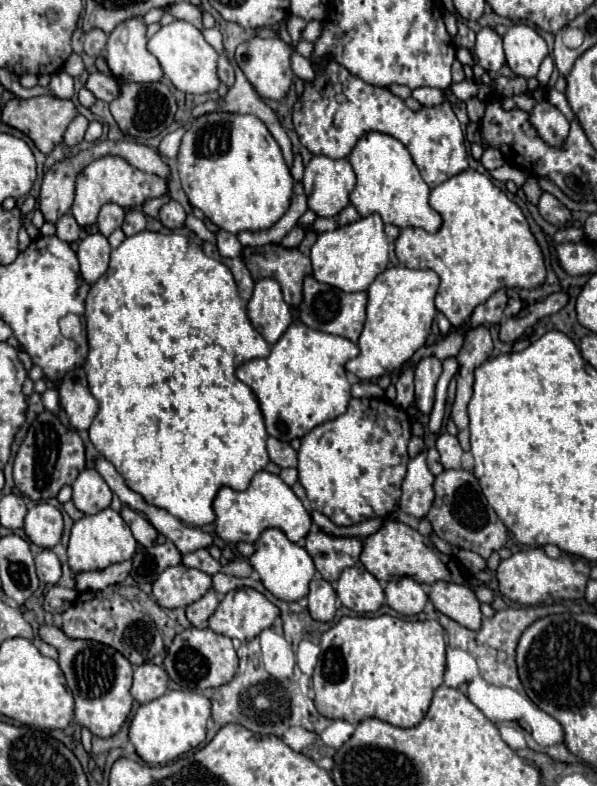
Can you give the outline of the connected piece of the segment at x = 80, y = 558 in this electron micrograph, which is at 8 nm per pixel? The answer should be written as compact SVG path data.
M104 508L98 514L82 516L80 520L74 522L72 532L70 532L70 542L68 542L68 566L74 574L104 570L110 564L130 560L134 556L136 546L138 546L138 542L134 540L128 524L122 520L122 516L118 512L114 512L112 508Z

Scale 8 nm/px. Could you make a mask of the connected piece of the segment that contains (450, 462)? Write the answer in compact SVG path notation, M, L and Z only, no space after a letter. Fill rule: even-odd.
M448 432L438 434L438 438L436 438L436 450L440 452L440 460L442 460L444 468L460 468L462 448L460 448L456 436L450 436Z

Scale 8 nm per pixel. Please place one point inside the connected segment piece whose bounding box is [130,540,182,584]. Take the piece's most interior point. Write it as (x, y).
(151, 561)

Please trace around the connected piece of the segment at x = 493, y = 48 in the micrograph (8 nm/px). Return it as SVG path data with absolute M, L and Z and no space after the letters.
M482 28L478 34L476 34L476 44L472 48L478 64L494 74L502 68L502 64L506 62L504 60L504 48L502 48L502 36L496 34L494 28Z

